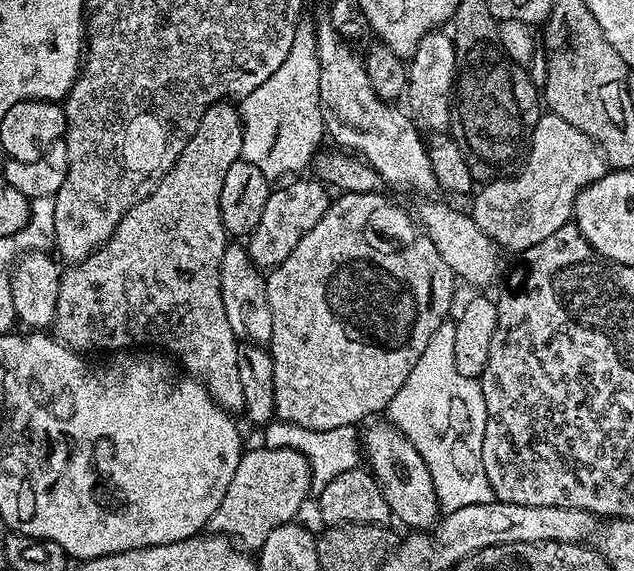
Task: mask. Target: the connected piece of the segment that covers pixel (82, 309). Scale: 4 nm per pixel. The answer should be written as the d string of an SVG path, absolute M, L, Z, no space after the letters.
M228 100L215 102L202 116L202 120L198 124L194 136L190 136L186 148L182 148L182 152L178 156L175 164L170 168L170 172L166 172L166 176L162 176L158 188L154 188L154 192L150 192L150 196L146 196L146 200L134 204L134 208L130 208L130 212L126 212L126 216L122 216L118 228L114 228L111 236L109 236L89 258L69 265L67 267L68 270L65 269L63 273L61 273L57 312L51 325L55 337L59 338L65 346L77 352L88 352L84 350L92 350L95 346L120 346L116 348L128 348L131 347L128 345L131 344L132 338L136 342L161 342L161 344L165 346L163 349L167 351L187 373L191 374L193 378L199 380L201 384L206 387L208 395L213 398L222 409L229 412L243 411L242 383L238 376L238 340L230 328L230 320L226 320L226 308L222 308L222 288L220 287L220 257L224 255L224 250L230 245L230 235L228 231L224 229L222 212L220 211L222 180L226 180L226 171L229 170L230 164L241 161L241 152L242 120L240 119L239 109Z

